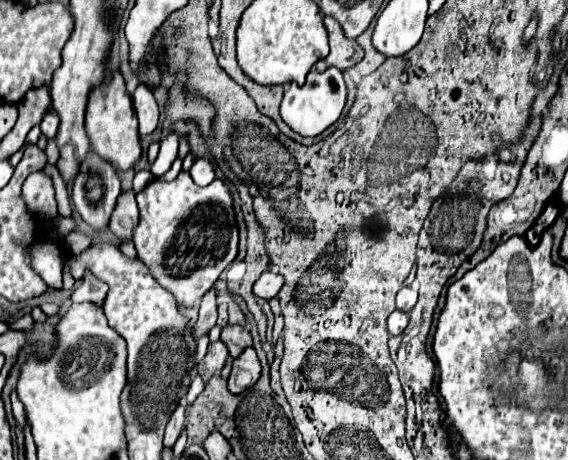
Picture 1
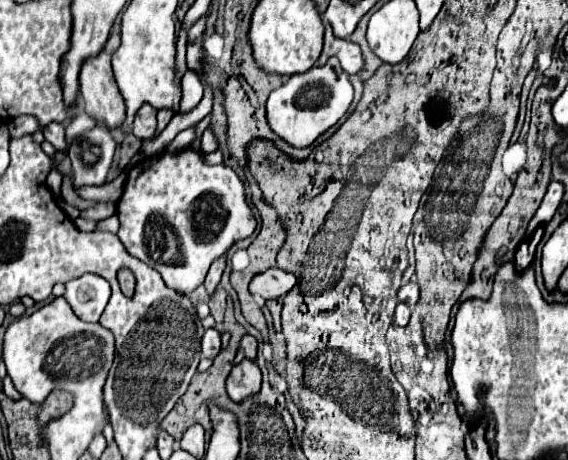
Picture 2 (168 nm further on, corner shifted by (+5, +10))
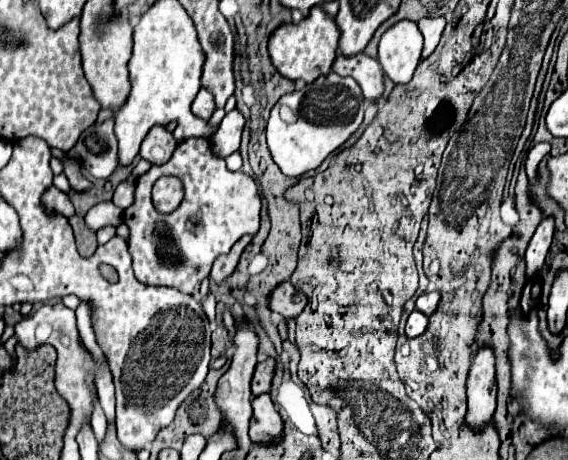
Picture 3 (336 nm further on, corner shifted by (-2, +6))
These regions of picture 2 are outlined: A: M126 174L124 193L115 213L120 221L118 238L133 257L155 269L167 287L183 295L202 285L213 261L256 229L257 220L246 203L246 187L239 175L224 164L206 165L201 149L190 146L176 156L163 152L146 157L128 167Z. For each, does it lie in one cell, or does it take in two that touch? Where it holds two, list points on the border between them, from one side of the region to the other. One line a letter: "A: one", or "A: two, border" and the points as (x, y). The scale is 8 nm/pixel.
A: one

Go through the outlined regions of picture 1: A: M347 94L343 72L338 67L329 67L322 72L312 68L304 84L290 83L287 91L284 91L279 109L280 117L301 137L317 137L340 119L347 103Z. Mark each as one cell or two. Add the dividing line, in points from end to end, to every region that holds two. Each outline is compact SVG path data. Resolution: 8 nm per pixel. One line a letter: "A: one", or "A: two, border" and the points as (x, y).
A: one

